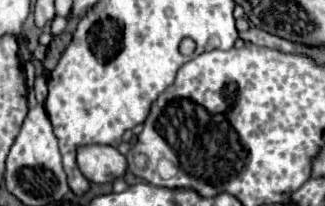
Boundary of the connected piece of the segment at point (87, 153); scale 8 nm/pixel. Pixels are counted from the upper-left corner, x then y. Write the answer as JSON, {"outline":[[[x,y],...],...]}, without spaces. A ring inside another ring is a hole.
{"outline":[[[106,144],[78,146],[76,162],[84,178],[96,184],[116,180],[126,172],[126,158],[114,146]]]}

